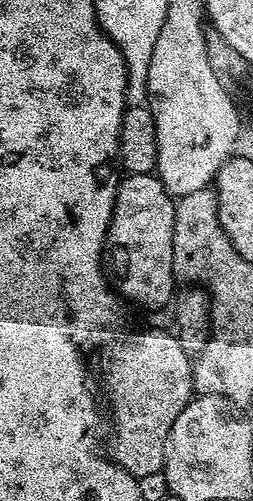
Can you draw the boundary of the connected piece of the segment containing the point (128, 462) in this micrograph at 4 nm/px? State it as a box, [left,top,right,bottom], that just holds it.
[103,328,195,480]

